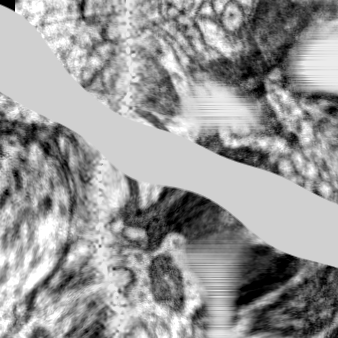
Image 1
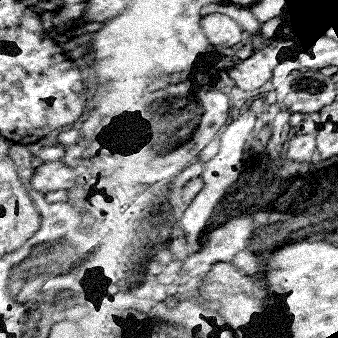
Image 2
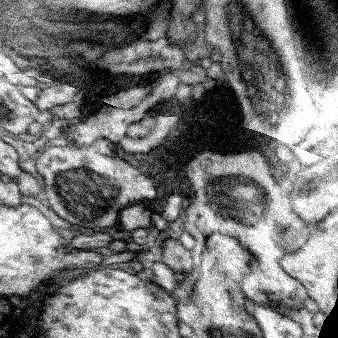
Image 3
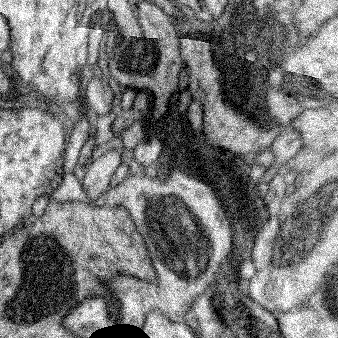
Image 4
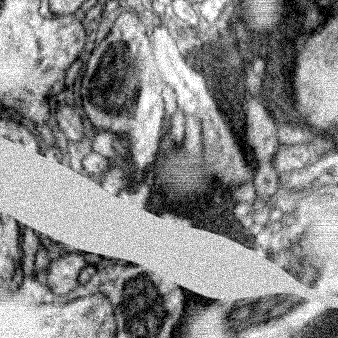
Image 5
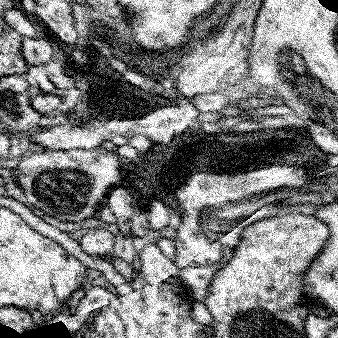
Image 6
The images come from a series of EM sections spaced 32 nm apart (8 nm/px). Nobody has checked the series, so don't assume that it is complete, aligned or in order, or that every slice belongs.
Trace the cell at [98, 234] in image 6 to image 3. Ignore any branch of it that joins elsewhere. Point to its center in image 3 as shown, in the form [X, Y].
[87, 241]

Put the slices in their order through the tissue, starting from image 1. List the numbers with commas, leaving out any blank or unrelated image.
1, 3, 2, 5, 4, 6

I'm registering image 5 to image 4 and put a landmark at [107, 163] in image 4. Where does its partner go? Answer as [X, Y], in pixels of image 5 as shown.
[71, 262]

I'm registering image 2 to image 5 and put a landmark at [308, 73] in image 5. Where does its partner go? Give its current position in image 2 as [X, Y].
[299, 255]

